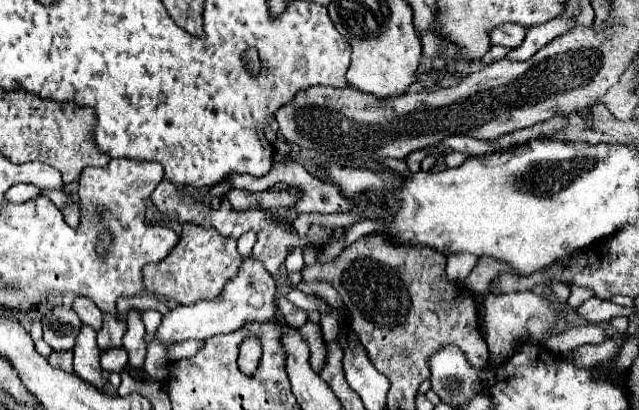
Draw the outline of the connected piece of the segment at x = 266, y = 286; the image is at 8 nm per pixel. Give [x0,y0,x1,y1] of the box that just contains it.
[144,255,284,345]

